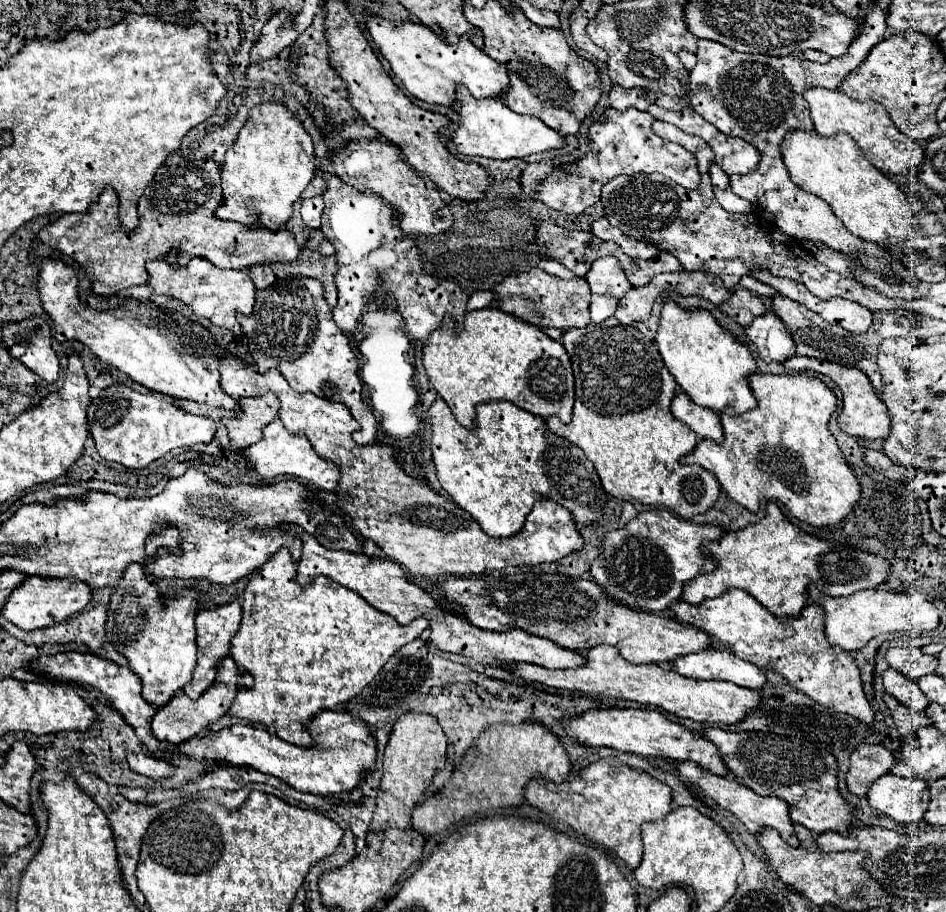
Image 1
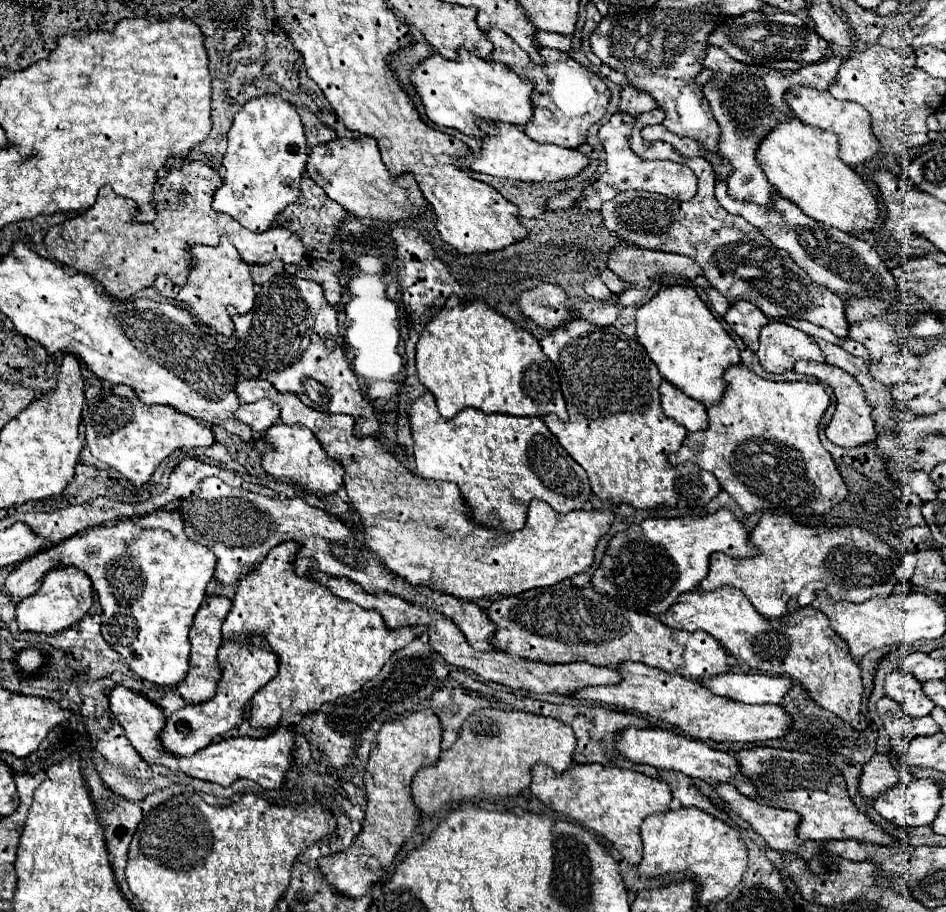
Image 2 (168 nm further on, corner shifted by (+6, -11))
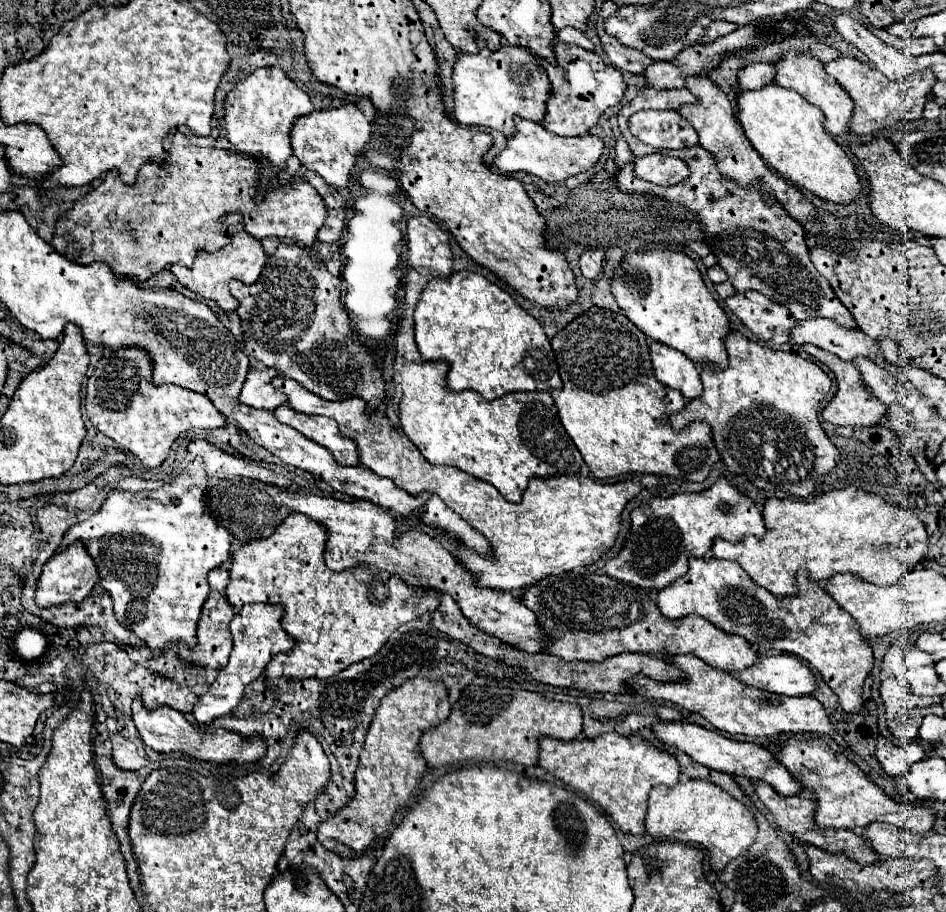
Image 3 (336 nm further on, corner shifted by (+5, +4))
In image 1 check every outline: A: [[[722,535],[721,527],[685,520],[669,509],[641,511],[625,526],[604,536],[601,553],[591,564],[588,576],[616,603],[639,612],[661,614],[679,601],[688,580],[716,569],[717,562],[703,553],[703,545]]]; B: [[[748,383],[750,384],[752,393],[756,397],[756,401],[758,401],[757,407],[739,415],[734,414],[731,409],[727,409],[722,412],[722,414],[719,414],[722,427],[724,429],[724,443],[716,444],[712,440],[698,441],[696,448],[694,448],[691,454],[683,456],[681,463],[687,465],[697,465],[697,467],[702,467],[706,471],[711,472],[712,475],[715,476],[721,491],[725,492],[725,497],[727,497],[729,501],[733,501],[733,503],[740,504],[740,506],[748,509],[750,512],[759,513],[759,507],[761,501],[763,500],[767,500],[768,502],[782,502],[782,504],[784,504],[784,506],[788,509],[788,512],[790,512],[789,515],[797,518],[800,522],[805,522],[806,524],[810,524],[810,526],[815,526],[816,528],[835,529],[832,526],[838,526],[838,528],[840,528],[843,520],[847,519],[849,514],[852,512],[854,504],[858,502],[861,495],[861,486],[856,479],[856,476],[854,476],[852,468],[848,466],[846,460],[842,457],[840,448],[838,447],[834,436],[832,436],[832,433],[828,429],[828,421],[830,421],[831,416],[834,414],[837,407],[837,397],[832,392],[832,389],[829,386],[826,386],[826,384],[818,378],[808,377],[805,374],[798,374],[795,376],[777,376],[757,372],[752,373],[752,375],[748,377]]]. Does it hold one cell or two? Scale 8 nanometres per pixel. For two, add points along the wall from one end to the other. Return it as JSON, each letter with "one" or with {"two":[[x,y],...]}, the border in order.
{"A":"one","B":"one"}

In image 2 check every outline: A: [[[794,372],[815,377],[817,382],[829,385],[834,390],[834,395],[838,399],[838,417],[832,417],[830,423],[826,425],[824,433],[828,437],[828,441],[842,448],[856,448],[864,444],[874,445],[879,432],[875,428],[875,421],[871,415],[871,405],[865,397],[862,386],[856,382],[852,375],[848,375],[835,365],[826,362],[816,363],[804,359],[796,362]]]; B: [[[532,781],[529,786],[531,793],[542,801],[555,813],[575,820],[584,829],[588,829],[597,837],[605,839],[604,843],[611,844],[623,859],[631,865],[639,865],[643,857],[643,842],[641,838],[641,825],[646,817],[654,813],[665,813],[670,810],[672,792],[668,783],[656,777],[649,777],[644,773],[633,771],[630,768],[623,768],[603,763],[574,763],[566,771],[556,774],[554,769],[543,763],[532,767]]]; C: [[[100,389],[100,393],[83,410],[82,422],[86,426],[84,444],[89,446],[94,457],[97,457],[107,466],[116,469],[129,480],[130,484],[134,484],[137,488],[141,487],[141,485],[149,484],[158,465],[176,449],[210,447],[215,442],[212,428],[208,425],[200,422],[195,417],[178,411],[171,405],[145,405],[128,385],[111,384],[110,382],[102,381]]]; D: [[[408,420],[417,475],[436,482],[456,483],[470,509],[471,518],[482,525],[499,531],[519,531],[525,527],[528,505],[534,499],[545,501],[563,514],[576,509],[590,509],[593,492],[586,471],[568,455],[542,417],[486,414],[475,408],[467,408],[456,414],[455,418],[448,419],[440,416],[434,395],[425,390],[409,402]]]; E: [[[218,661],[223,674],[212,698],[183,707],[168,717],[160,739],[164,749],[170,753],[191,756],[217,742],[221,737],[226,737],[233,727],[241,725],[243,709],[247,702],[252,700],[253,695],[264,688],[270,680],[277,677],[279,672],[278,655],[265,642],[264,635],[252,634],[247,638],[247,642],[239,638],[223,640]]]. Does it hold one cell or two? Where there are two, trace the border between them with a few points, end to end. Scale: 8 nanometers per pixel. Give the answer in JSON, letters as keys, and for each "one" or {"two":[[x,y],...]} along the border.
{"A":"one","B":"one","C":"one","D":"one","E":"one"}

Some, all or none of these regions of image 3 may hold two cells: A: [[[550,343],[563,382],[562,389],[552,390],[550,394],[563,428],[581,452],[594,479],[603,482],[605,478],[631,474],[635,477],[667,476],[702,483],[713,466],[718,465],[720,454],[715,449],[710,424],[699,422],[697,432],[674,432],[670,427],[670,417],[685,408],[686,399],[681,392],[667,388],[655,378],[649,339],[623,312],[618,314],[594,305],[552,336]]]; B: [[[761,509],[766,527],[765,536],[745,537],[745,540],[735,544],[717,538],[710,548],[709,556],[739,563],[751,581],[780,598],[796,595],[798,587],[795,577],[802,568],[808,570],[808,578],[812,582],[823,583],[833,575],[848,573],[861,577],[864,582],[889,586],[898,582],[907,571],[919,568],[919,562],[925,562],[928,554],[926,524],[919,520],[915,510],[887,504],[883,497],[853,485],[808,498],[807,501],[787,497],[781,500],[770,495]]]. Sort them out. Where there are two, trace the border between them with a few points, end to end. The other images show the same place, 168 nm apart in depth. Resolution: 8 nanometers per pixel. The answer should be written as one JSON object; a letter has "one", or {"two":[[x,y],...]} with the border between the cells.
{"A":"one","B":"one"}

